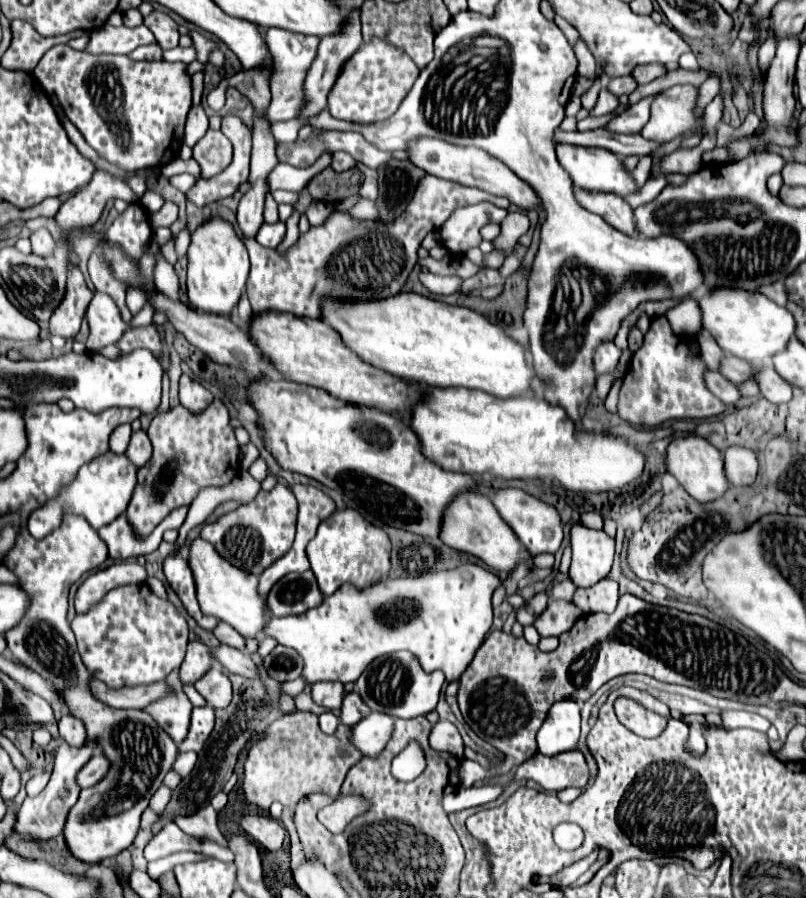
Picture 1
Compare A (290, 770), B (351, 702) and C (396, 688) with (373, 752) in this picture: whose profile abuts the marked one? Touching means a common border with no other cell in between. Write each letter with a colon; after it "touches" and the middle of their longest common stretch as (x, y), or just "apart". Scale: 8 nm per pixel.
A: touches (352, 743)
B: touches (360, 719)
C: touches (382, 713)

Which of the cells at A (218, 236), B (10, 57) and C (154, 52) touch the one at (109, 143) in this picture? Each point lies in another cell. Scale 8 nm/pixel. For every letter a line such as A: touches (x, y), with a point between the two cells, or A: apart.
A: apart
B: touches (45, 53)
C: touches (143, 60)

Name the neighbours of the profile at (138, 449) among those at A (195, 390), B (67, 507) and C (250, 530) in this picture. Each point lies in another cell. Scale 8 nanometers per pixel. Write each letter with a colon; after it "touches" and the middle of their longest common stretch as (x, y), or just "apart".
A: apart
B: touches (129, 462)
C: apart

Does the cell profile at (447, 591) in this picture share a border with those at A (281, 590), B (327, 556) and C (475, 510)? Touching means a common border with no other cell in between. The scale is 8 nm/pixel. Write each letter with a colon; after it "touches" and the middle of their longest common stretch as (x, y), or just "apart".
A: touches (298, 614)
B: touches (355, 586)
C: touches (494, 572)

